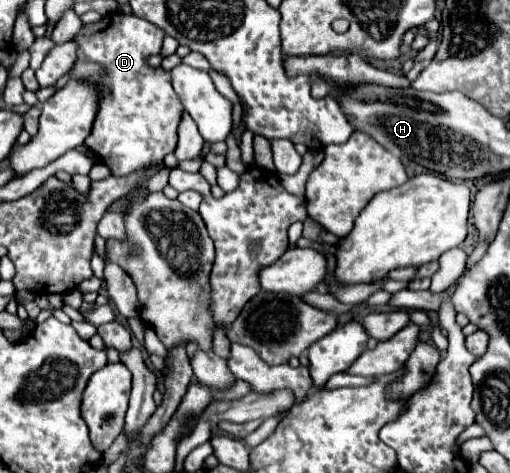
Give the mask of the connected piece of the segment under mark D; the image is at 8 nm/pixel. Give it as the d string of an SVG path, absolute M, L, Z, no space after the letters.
M106 16L104 20L96 24L84 24L74 38L80 44L78 50L78 62L74 64L72 78L86 78L102 84L102 104L98 110L98 116L94 120L94 128L90 136L86 138L86 148L94 150L96 156L112 170L114 176L126 176L130 172L136 172L140 168L146 168L154 162L162 162L168 152L174 152L176 142L178 142L178 124L182 116L182 104L180 98L176 96L172 82L170 82L170 72L162 68L150 68L148 58L158 54L162 48L162 30L148 20L142 20L138 16Z

